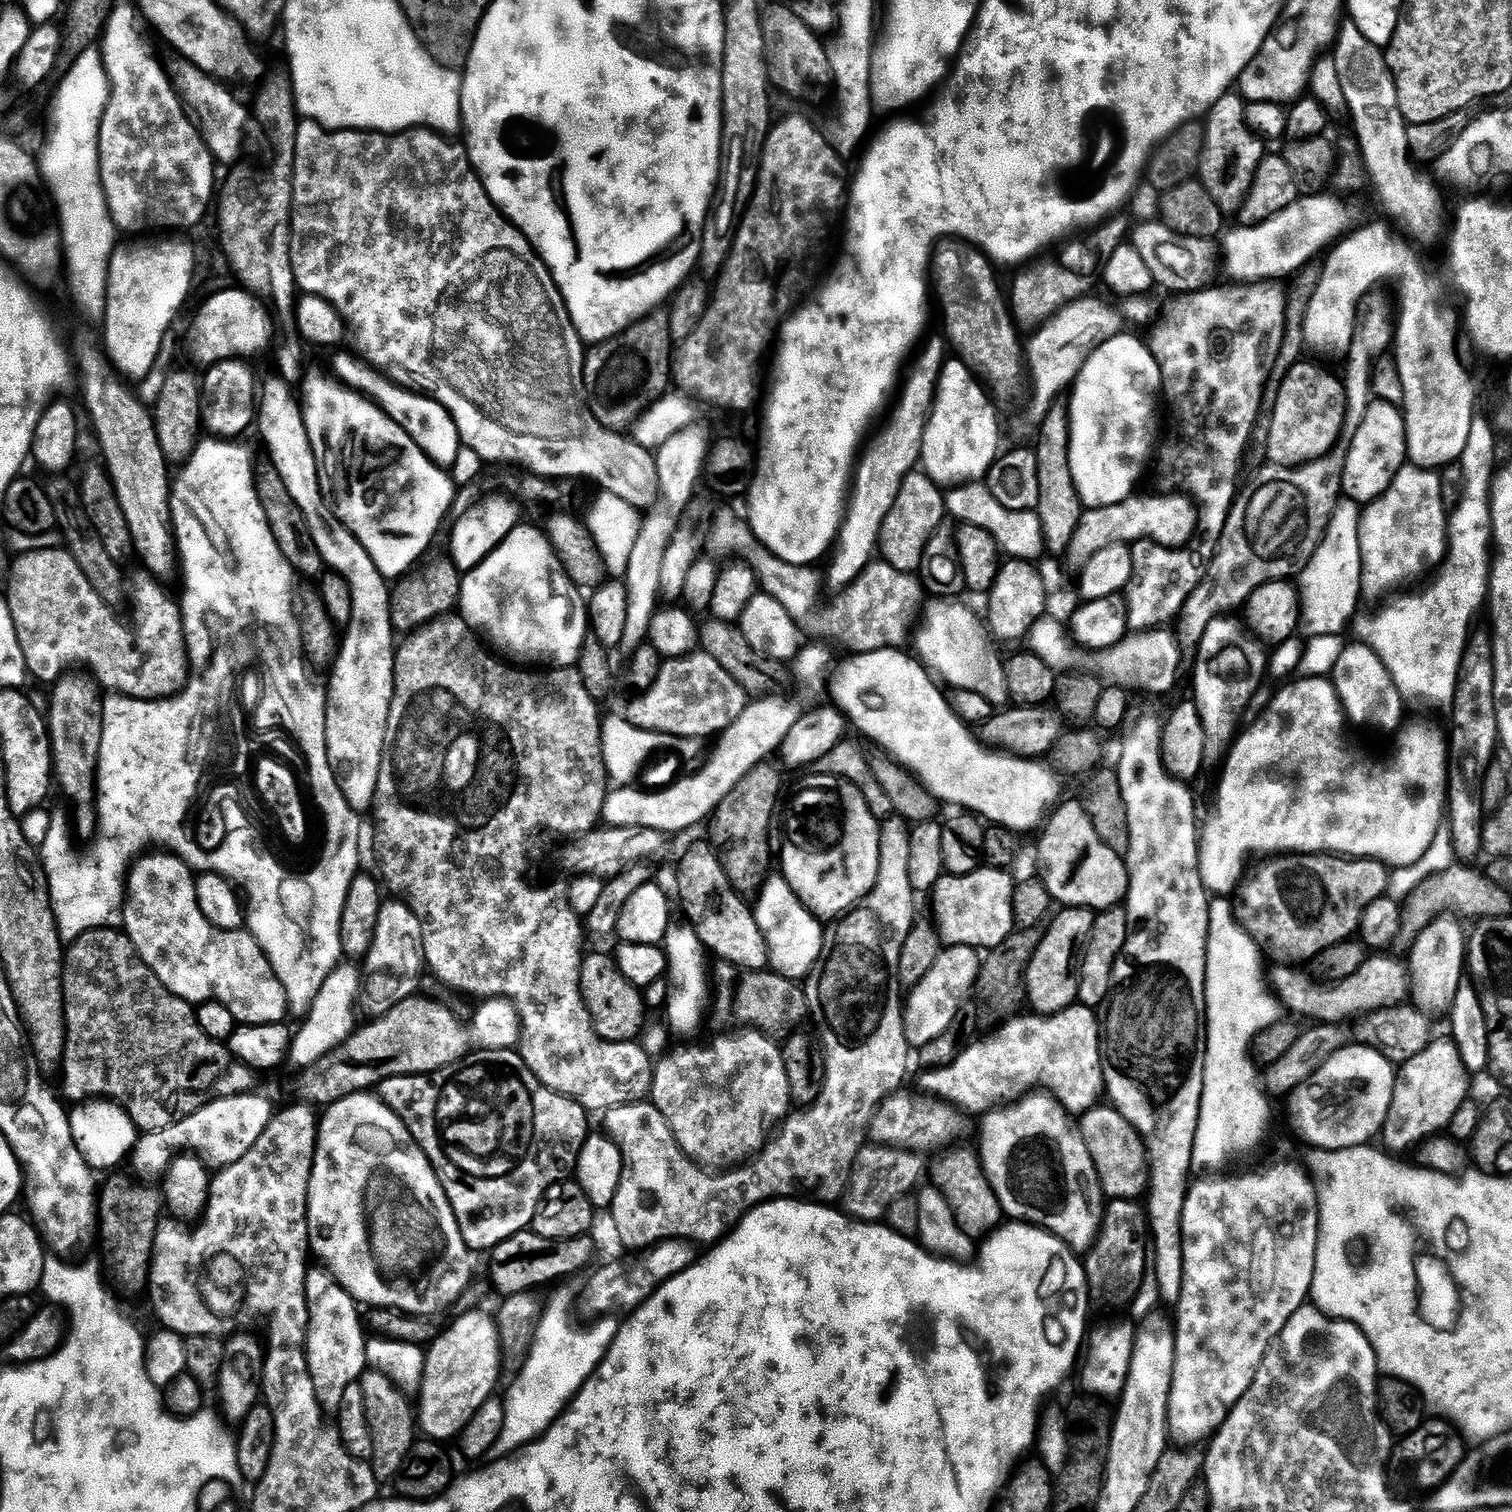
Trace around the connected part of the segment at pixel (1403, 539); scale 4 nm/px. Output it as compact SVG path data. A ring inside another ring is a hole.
M1406 466L1398 470L1385 492L1363 509L1360 525L1361 562L1365 597L1380 596L1423 572L1439 569L1448 555L1449 513L1439 471Z

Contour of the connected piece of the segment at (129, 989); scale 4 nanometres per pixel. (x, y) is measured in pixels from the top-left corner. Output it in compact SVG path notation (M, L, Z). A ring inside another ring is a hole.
M115 927L91 928L67 945L64 954L64 1022L94 1022L94 1028L108 1028L108 1034L96 1034L97 1065L104 1064L102 1078L112 1084L119 1104L136 1123L141 1133L166 1130L182 1122L198 1109L216 1099L246 1095L253 1091L249 1084L210 1084L204 1078L208 1060L208 1046L215 1039L198 1026L196 1008L178 998L142 962L127 931L115 932Z

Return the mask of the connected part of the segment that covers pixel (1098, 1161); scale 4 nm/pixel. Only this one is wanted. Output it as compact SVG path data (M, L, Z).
M1107 1107L1090 1109L1084 1121L1079 1121L1078 1131L1090 1150L1090 1158L1094 1158L1096 1173L1104 1185L1105 1197L1131 1201L1136 1196L1135 1192L1147 1189L1150 1184L1150 1158L1148 1160L1148 1152L1144 1149L1146 1140L1131 1122L1124 1120L1115 1107Z

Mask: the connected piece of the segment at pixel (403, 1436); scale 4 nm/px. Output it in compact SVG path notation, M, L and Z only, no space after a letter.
M377 1375L376 1380L365 1379L364 1389L364 1413L367 1416L367 1427L370 1429L372 1439L372 1457L370 1459L373 1472L380 1482L395 1481L402 1462L406 1462L406 1454L410 1446L418 1439L418 1420L414 1415L414 1408L408 1405L408 1400L399 1389L386 1376Z

